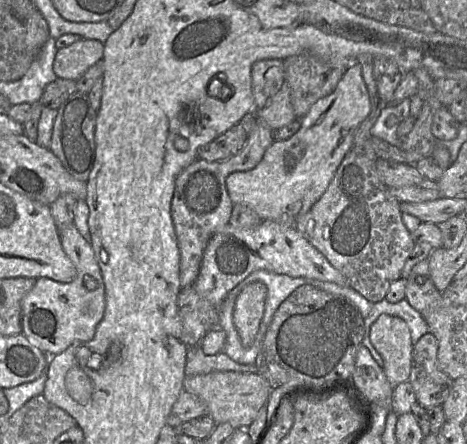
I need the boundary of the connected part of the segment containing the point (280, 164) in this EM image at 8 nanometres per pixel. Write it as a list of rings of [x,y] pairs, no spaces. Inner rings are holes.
[[[357,61],[346,68],[335,89],[319,99],[300,119],[299,130],[286,140],[274,140],[267,148],[259,164],[249,171],[231,173],[226,179],[229,197],[234,204],[243,204],[253,209],[261,221],[269,220],[296,225],[297,220],[307,213],[321,198],[332,180],[338,166],[349,151],[355,131],[371,109],[370,99]]]

